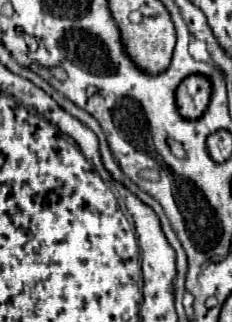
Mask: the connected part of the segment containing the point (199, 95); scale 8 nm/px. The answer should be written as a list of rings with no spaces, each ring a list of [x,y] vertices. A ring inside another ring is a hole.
[[[190,75],[186,77],[176,91],[176,103],[180,109],[180,115],[186,119],[200,117],[210,101],[212,85],[206,75]]]

